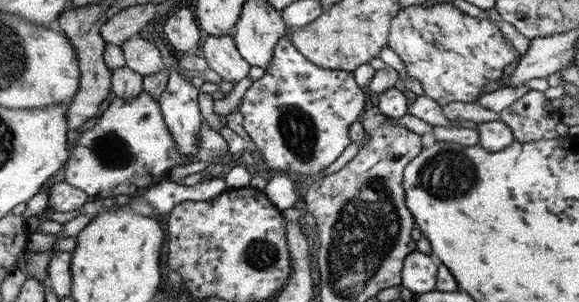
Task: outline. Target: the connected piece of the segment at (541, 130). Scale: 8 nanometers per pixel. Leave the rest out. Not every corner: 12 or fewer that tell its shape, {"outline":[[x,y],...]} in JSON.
{"outline":[[540,90],[499,113],[518,142],[558,136],[561,113]]}

